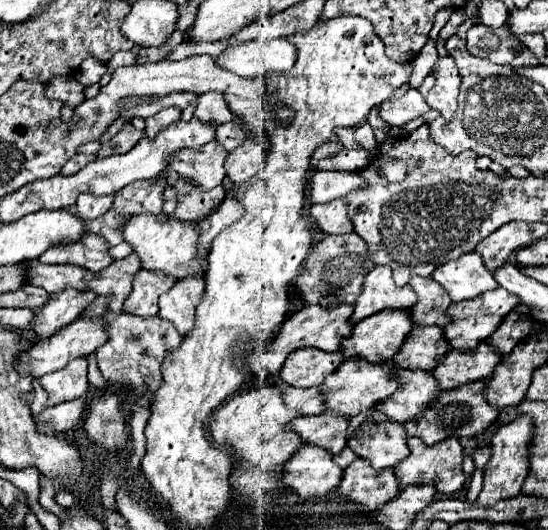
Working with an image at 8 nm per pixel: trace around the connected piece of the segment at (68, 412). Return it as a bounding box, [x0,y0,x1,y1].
[36,398,86,432]

